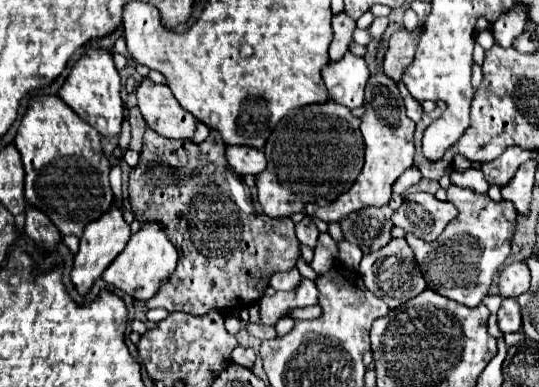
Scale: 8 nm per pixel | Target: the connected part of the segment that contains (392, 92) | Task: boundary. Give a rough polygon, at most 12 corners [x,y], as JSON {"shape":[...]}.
{"shape":[[379,68],[365,88],[365,166],[333,204],[305,216],[341,222],[385,206],[413,166],[415,122]]}

